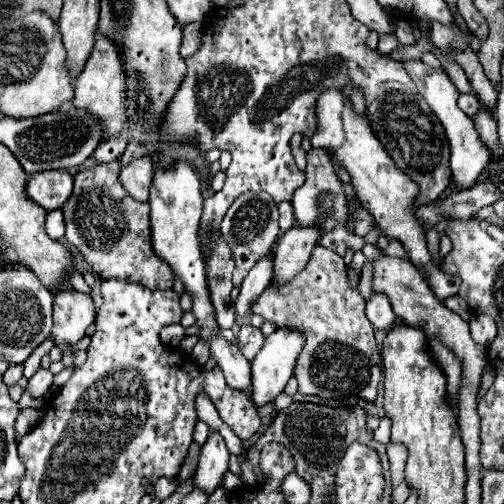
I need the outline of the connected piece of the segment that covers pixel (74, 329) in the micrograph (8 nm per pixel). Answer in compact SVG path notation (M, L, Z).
M65 289L55 295L51 339L55 341L55 347L63 351L61 363L65 367L73 365L75 359L73 345L77 345L83 339L85 329L93 321L95 321L95 307L89 295L79 293L75 289Z

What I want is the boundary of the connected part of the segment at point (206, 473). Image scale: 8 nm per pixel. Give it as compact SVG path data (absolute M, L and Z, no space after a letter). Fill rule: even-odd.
M211 431L207 441L201 447L195 487L201 487L207 493L213 493L227 471L227 463L229 463L229 451L225 447L225 441L219 431Z

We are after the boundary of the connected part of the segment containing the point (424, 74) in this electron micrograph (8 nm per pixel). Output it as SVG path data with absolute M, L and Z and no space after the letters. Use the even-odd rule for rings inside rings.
M403 61L411 79L415 81L419 93L423 95L423 99L429 103L429 107L433 109L433 113L437 115L437 119L441 121L445 133L447 133L447 141L451 147L451 159L449 159L449 167L451 167L451 175L453 175L453 183L457 189L469 189L477 183L477 177L481 175L481 171L485 169L485 165L491 159L491 151L481 143L479 133L473 125L473 119L467 117L465 113L461 113L461 109L457 107L457 97L459 91L457 87L451 83L451 79L441 73L441 71L429 71L425 69L423 61Z

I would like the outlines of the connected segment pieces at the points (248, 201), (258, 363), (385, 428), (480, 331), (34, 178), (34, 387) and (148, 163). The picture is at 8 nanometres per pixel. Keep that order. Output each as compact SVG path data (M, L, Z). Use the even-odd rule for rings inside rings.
M243 193L239 195L233 205L229 207L223 223L221 223L221 235L225 237L225 243L229 245L231 253L233 253L233 261L235 261L235 269L233 269L233 287L241 287L241 281L245 279L245 275L249 273L249 269L253 269L253 265L257 265L257 261L261 257L265 257L265 253L271 253L277 239L279 239L279 209L277 203L273 201L273 197L269 197L269 193Z
M277 329L273 335L269 335L265 339L265 345L261 349L261 353L253 359L253 369L251 369L251 401L257 407L263 407L271 401L275 401L275 397L279 393L283 393L289 377L293 375L293 367L297 361L297 355L303 349L303 335L291 329Z
M383 415L383 419L381 419L381 425L379 425L379 427L373 431L375 439L387 445L387 443L389 443L389 429L391 429L391 423L389 423L389 415Z
M475 315L475 317L471 317L469 325L471 325L471 337L473 337L475 343L487 347L487 345L495 339L495 327L497 327L497 325L493 323L491 317Z
M67 171L35 173L27 181L27 195L47 211L61 209L73 191L73 177Z
M39 369L31 379L29 379L29 385L27 385L27 391L31 393L31 397L35 401L39 401L53 385L53 375L49 369Z
M141 157L121 169L121 183L135 201L149 201L153 173L153 161L149 157Z

